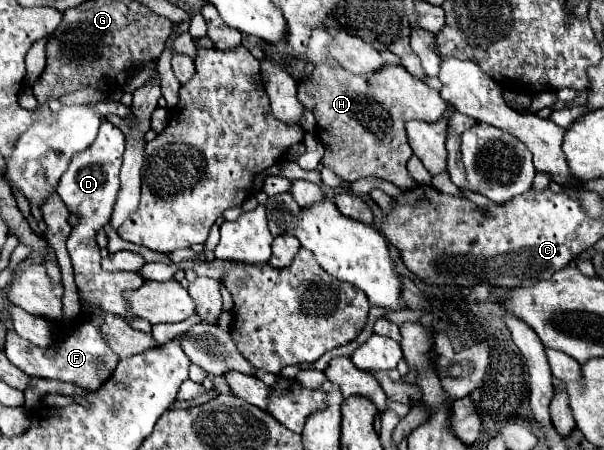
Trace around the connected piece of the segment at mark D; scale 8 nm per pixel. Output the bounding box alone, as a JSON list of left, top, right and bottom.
[58,121,144,315]

